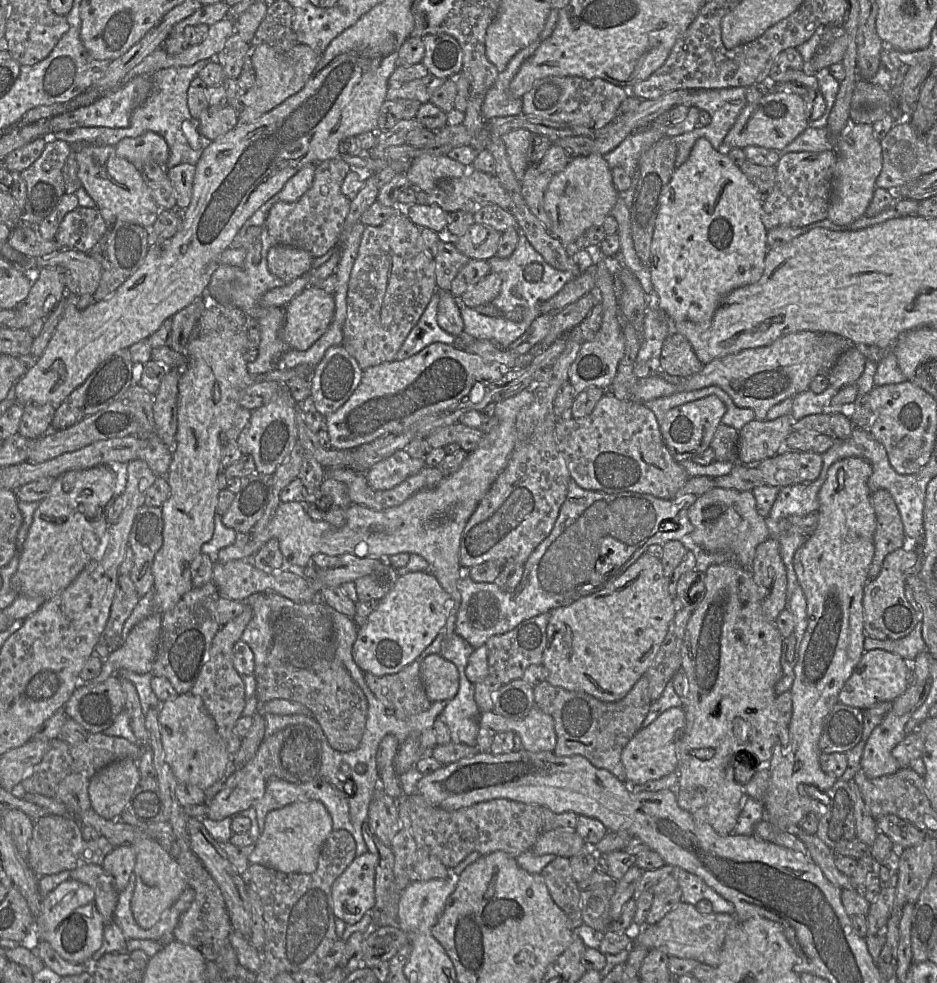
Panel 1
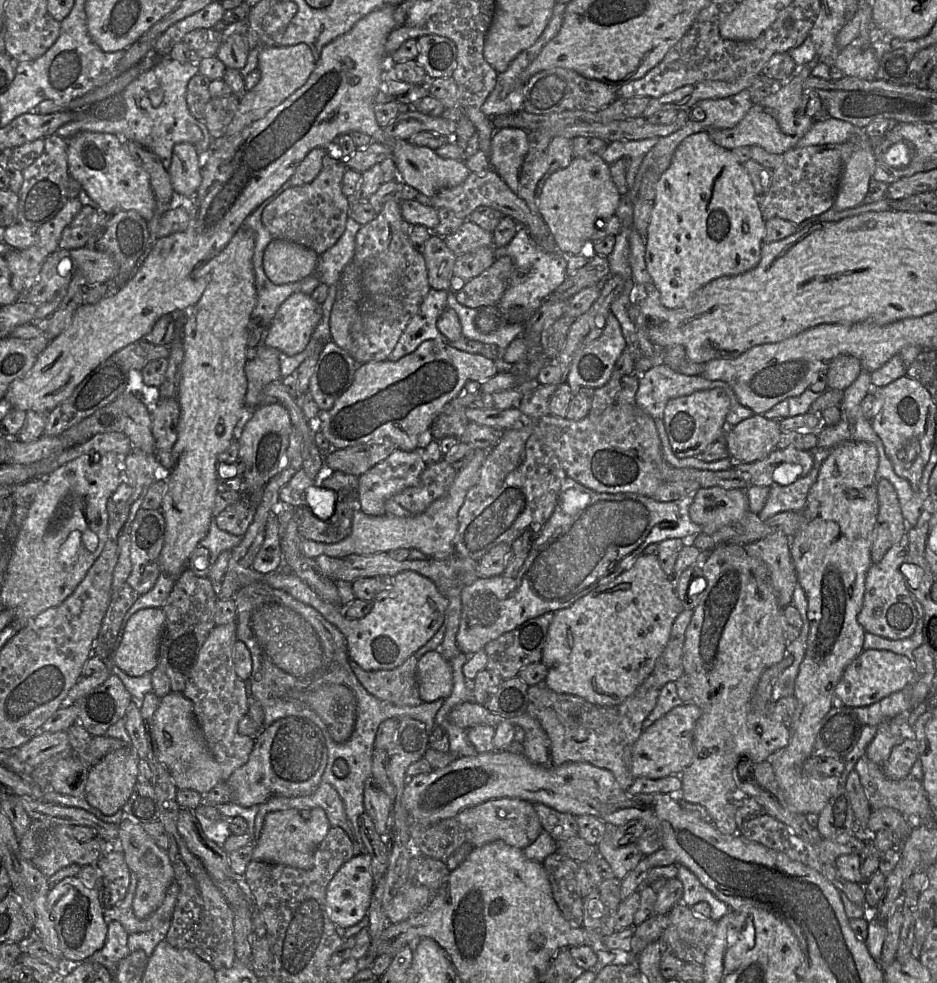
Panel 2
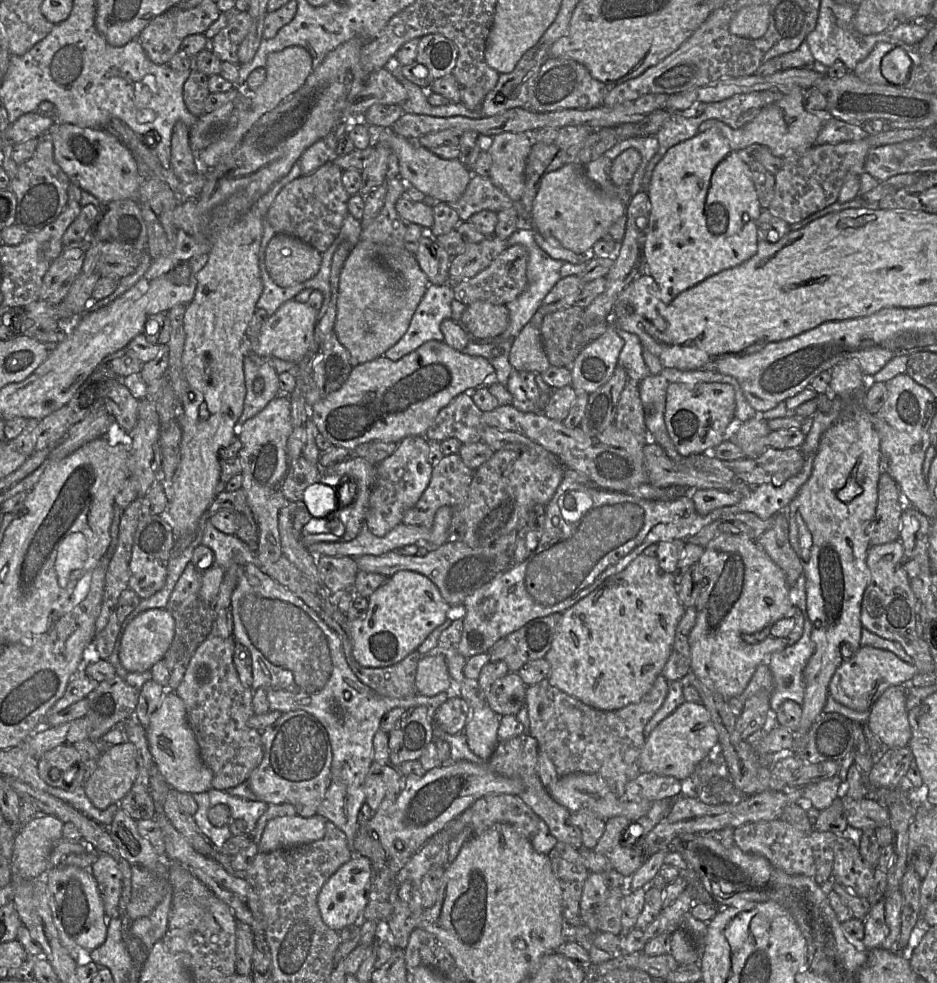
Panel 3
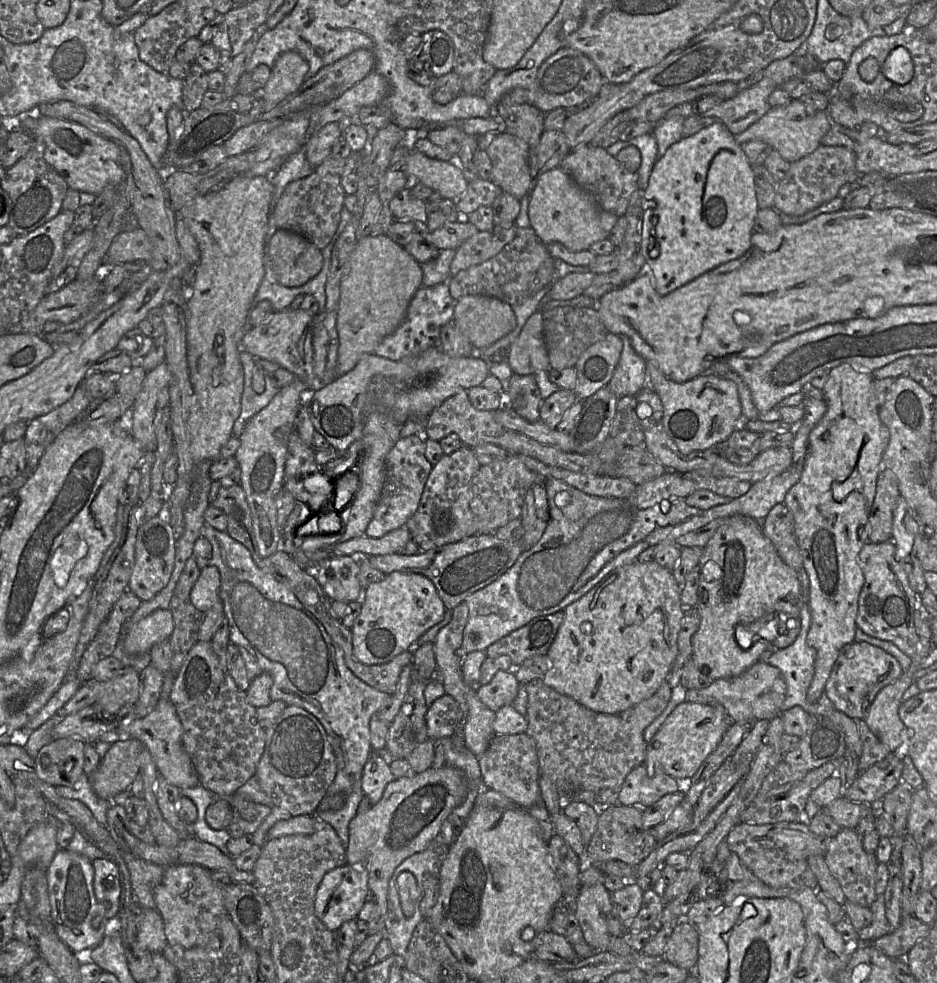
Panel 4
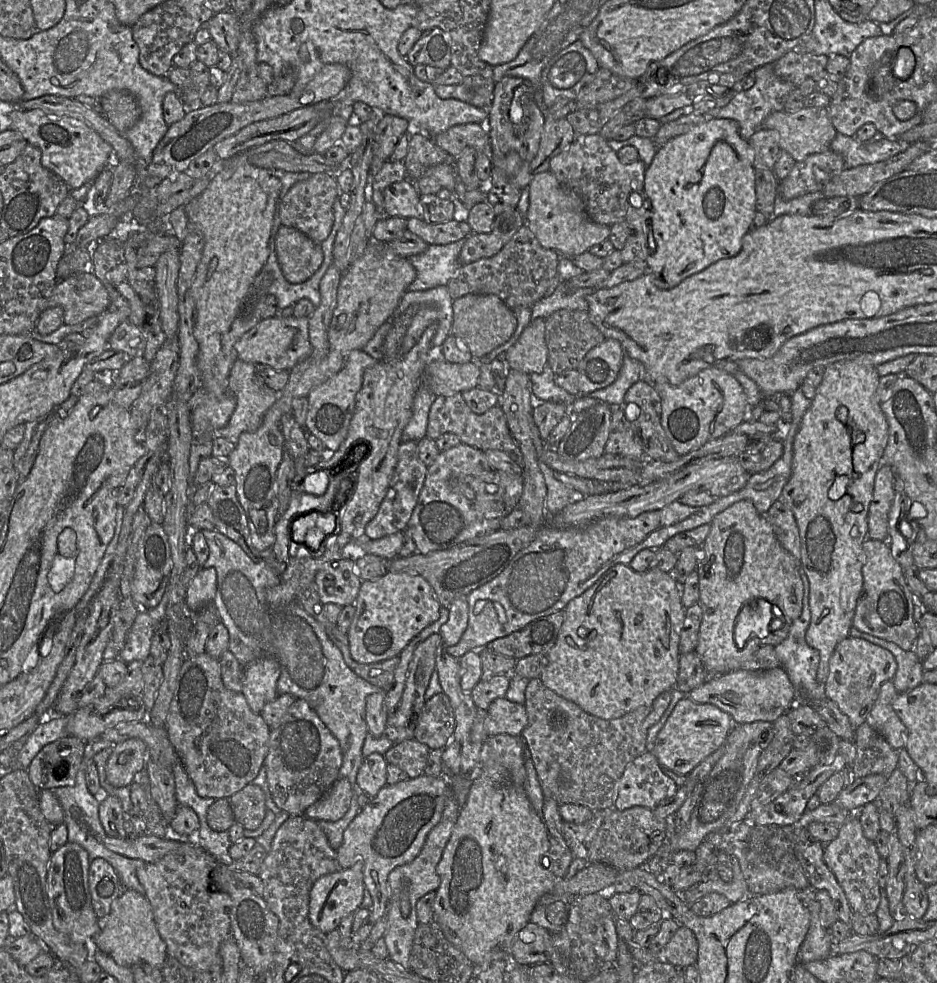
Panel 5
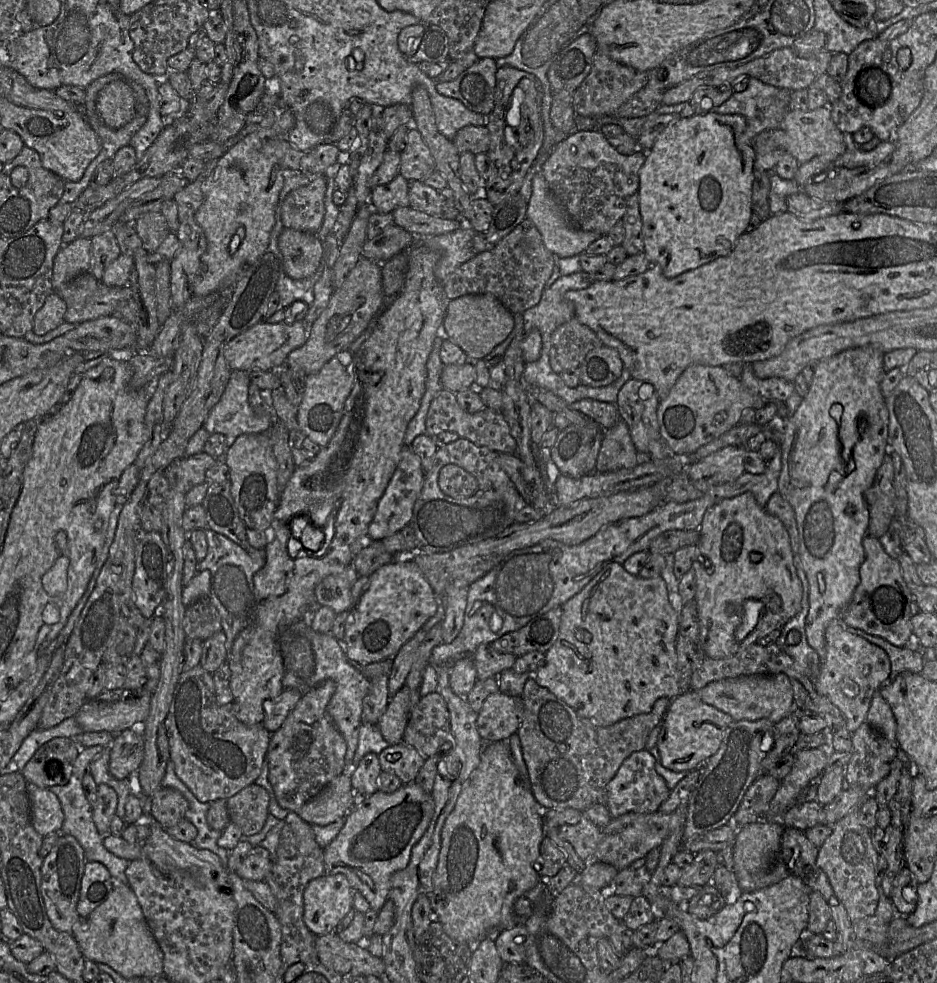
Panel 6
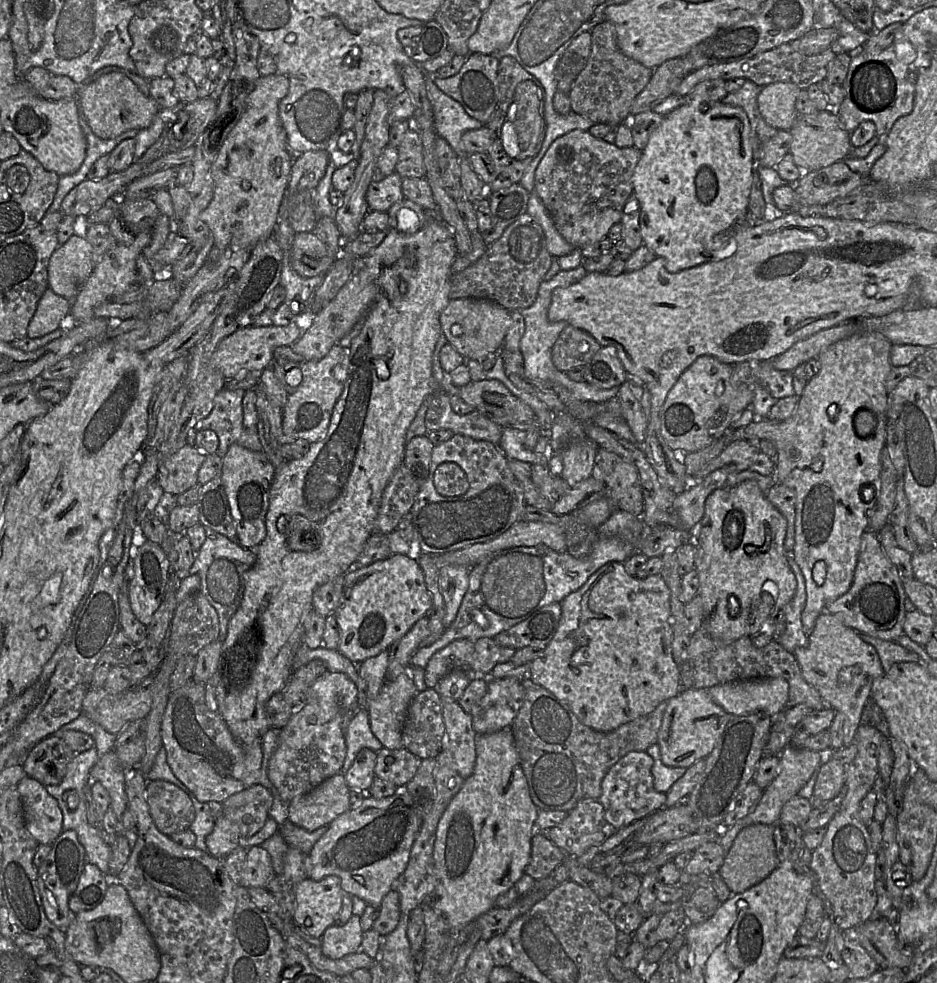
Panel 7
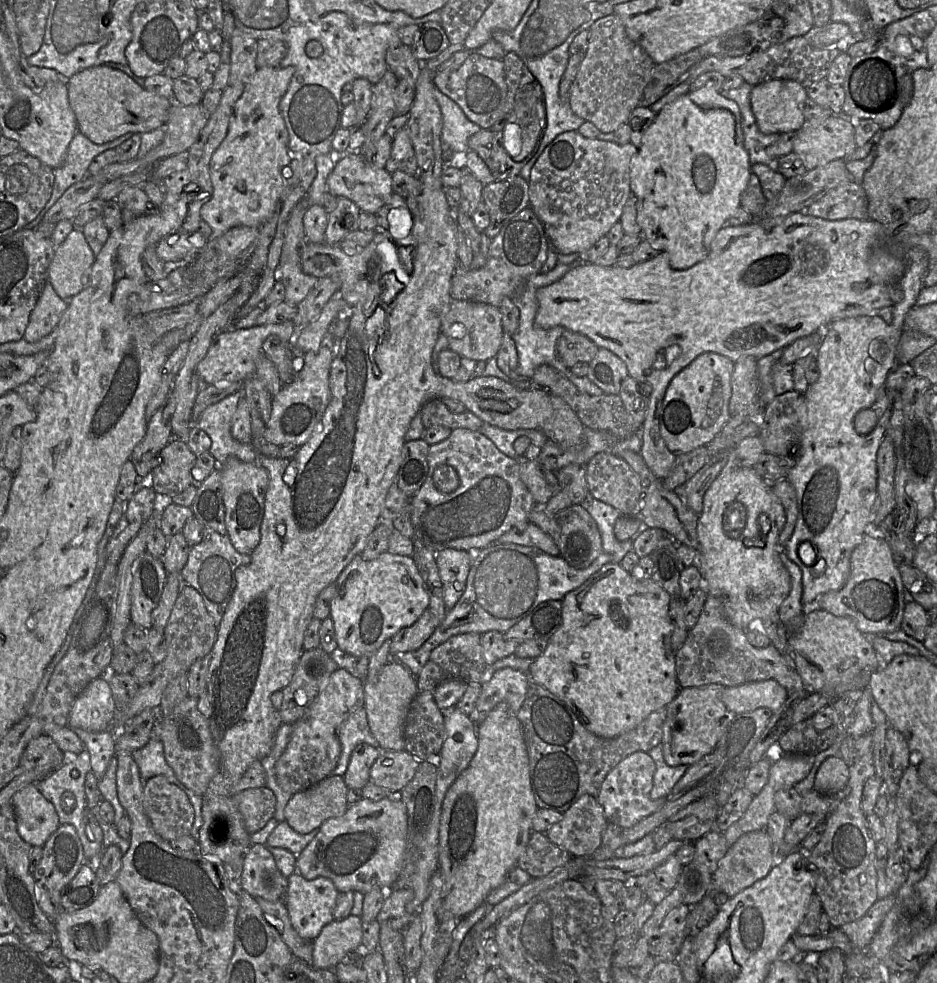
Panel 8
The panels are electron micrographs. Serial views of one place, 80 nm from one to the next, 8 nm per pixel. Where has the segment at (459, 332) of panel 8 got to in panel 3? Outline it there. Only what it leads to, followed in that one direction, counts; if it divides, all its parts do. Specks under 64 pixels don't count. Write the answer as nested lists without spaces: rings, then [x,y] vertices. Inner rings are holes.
[[[475,301],[466,306],[460,325],[474,338],[483,340],[502,334],[509,322],[510,314],[506,305]]]

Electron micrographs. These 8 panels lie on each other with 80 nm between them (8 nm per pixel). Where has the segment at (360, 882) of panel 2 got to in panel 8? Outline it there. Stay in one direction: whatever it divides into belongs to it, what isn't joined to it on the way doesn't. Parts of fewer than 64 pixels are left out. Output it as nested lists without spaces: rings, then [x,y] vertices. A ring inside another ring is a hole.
[[[298,872],[288,877],[284,904],[293,928],[302,938],[315,939],[322,928],[334,920],[338,894],[328,878],[307,880]]]

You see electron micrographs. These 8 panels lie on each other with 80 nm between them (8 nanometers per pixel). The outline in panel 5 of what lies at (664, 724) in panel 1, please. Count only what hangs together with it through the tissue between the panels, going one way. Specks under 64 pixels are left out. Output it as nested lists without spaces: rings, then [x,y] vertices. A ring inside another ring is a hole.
[[[686,695],[679,700],[659,731],[652,753],[662,767],[687,776],[706,757],[725,744],[733,727],[733,719],[728,713],[713,704],[697,703]]]

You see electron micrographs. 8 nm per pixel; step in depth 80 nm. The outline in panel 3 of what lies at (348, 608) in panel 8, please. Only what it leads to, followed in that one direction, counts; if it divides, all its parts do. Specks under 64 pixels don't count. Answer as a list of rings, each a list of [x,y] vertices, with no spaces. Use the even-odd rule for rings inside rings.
[[[409,570],[388,577],[367,599],[366,614],[349,621],[349,626],[353,656],[359,664],[370,668],[394,665],[416,651],[427,636],[445,622],[451,607],[428,577]]]

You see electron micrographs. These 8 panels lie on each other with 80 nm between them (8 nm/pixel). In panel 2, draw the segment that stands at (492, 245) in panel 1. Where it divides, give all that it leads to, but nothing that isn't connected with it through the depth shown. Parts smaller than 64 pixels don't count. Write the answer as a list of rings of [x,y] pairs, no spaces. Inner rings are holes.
[[[465,220],[455,233],[447,235],[443,239],[456,256],[472,252],[480,247],[493,245],[493,233],[482,229],[470,220]]]

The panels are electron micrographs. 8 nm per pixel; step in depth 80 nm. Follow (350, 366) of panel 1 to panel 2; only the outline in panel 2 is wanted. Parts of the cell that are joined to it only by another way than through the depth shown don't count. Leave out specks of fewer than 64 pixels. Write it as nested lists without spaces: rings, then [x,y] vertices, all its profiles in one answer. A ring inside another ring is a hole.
[[[329,340],[323,347],[309,383],[319,409],[329,410],[351,386],[357,361],[346,350]]]

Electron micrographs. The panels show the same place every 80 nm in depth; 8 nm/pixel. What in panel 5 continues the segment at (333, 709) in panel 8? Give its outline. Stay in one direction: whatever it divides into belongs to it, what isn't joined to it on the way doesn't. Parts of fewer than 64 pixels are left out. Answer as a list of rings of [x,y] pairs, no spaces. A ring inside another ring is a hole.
[[[296,699],[276,727],[270,727],[268,752],[263,766],[275,804],[291,816],[304,815],[305,810],[319,800],[339,779],[343,754],[338,740],[326,727],[315,710],[304,699]]]

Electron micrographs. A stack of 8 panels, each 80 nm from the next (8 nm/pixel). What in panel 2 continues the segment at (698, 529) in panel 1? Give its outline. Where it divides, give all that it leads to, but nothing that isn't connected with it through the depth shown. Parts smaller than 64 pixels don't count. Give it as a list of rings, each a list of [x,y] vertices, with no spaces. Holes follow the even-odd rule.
[[[722,487],[700,488],[694,493],[694,501],[690,506],[689,515],[693,522],[702,527],[702,532],[711,534],[723,526],[738,519],[749,510],[749,498],[745,490],[724,489]]]

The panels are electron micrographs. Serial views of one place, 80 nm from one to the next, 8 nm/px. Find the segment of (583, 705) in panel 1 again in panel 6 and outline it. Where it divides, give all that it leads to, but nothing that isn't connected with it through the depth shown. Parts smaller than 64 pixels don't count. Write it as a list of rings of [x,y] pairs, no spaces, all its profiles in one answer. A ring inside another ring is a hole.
[[[533,676],[526,681],[522,694],[523,719],[517,730],[522,747],[522,755],[527,766],[530,789],[542,810],[553,808],[573,808],[584,811],[595,804],[607,802],[607,786],[619,767],[632,753],[645,749],[650,732],[666,714],[670,699],[659,698],[649,713],[622,719],[610,726],[598,726],[591,720],[580,717],[562,699],[546,687],[540,686]]]

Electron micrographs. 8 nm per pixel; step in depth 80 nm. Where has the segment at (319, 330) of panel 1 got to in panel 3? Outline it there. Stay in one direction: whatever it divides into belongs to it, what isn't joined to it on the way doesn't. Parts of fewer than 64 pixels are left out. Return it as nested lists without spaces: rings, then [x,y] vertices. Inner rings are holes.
[[[291,299],[283,303],[261,328],[259,335],[249,341],[249,349],[263,358],[276,357],[299,364],[314,341],[317,310],[307,303]]]

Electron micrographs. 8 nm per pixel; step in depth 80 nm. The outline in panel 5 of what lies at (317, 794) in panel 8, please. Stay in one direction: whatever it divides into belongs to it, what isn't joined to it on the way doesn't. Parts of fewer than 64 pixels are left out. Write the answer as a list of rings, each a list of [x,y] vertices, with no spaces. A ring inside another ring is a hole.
[[[339,778],[319,800],[305,810],[304,816],[316,821],[338,821],[348,811],[352,795],[351,783]]]

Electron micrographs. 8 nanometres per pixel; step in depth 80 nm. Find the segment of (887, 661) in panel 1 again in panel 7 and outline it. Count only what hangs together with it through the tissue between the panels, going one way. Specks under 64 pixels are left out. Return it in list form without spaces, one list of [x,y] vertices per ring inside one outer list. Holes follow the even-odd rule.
[[[825,611],[817,618],[813,631],[808,636],[808,645],[795,648],[793,653],[804,679],[820,693],[829,707],[846,716],[843,745],[849,746],[861,725],[863,710],[870,701],[872,684],[876,678],[885,674],[876,649],[863,641],[853,629],[845,626],[838,617]]]

